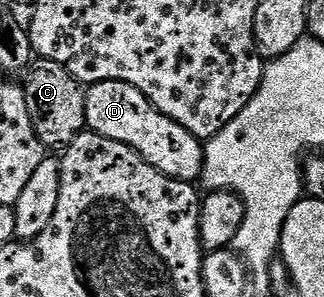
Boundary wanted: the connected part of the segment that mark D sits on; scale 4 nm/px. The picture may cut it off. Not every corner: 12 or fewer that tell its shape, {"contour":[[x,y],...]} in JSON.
{"contour":[[124,82],[86,87],[86,129],[194,183],[204,143]]}

